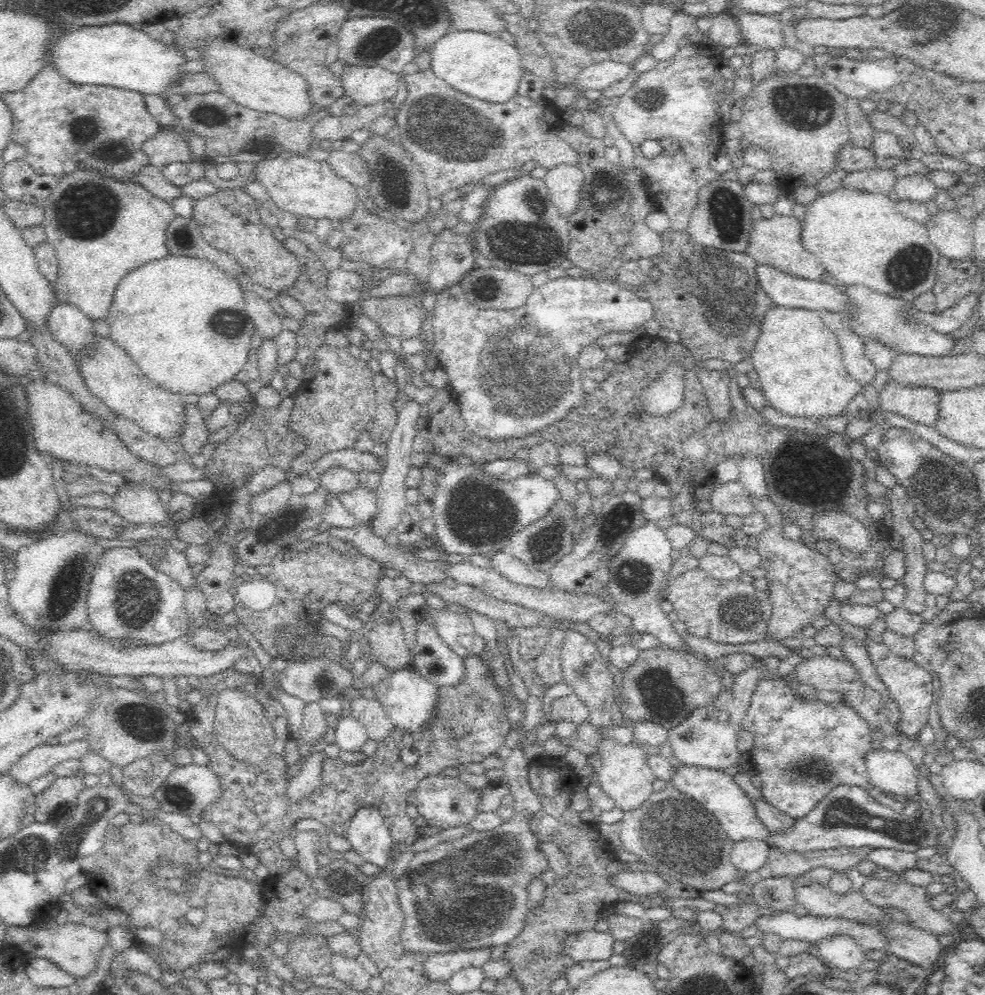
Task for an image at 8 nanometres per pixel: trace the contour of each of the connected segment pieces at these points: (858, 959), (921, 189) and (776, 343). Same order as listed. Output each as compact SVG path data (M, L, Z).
M834 934L818 942L818 952L825 964L831 964L844 972L860 973L858 968L866 959L865 950L846 934Z
M924 174L903 176L893 186L893 195L898 203L925 204L934 200L939 191Z
M773 305L768 312L766 312L764 316L764 320L761 326L761 332L758 341L756 342L755 348L752 350L750 357L750 364L752 364L752 368L756 370L758 377L758 382L756 386L761 391L761 393L765 396L767 400L767 404L772 406L781 412L782 414L786 414L786 416L791 416L794 418L810 418L812 420L819 420L822 418L830 418L830 416L838 416L847 412L847 404L858 394L861 392L861 386L849 375L849 372L846 370L846 367L843 365L842 361L842 352L840 346L838 346L837 337L830 331L830 329L826 328L825 323L822 322L822 317L819 311L813 311L802 308L788 308L786 306L778 306Z

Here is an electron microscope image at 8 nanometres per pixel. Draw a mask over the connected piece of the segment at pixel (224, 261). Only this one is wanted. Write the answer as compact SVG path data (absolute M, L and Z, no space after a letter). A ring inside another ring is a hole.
M185 195L171 202L174 220L166 228L168 252L174 256L191 256L212 262L217 268L237 277L244 274L238 261L224 252L209 246L202 237L198 226L193 222L193 200Z

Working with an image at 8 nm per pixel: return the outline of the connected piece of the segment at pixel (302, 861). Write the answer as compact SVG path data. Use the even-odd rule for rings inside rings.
M316 831L300 832L293 835L296 859L295 863L307 878L314 878L318 874L318 854L326 850L325 837Z

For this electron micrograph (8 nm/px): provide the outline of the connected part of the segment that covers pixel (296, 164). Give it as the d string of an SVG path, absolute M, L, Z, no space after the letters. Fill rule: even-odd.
M291 154L273 159L265 157L257 162L256 168L254 180L266 188L270 195L268 200L278 209L290 212L296 217L305 216L310 222L322 218L340 222L348 217L360 202L357 187L338 176L326 161Z

